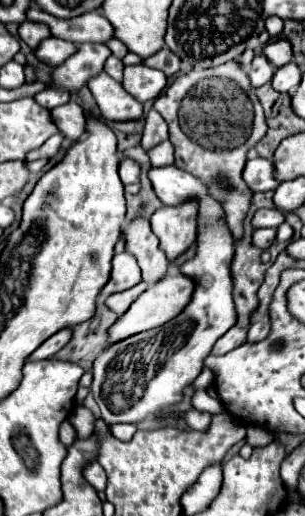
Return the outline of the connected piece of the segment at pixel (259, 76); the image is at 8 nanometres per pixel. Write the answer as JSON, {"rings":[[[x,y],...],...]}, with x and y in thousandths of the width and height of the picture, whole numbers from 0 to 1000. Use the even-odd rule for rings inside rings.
{"rings":[[[843,107],[830,114],[830,130],[816,138],[816,153],[830,161],[830,169],[856,169],[869,161],[882,161],[902,145],[902,130],[882,122],[882,114],[869,107]]]}

